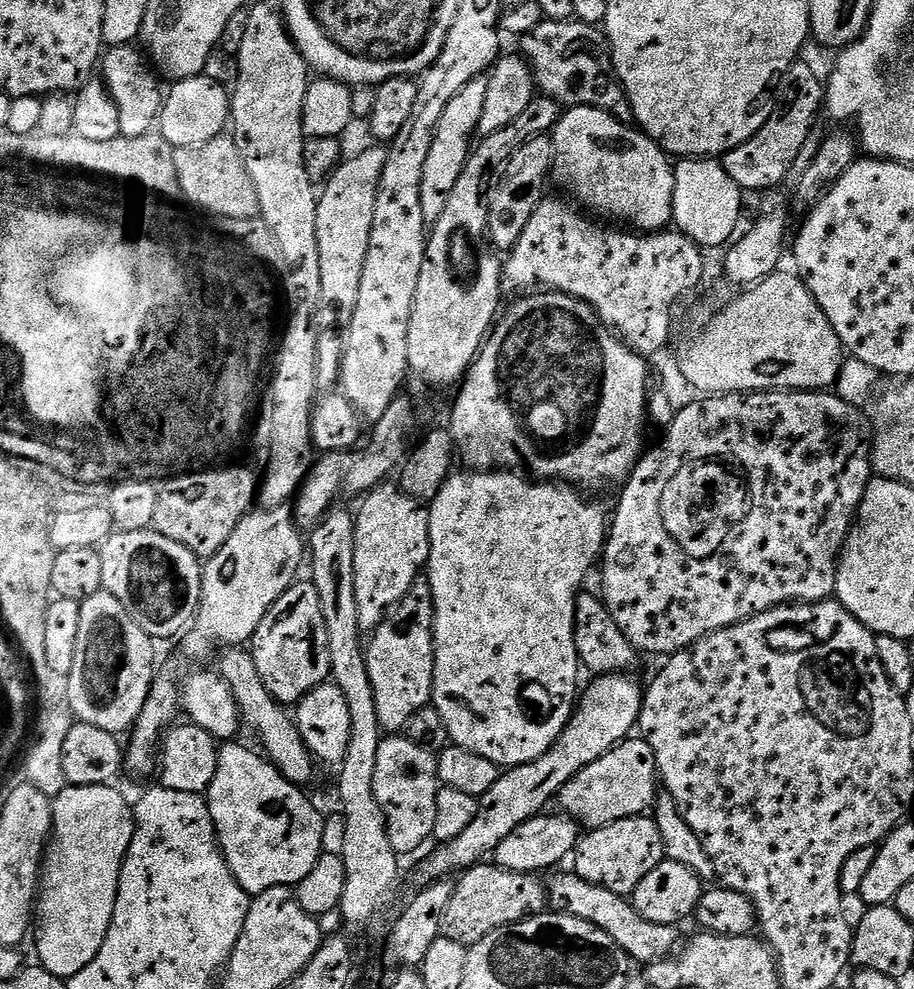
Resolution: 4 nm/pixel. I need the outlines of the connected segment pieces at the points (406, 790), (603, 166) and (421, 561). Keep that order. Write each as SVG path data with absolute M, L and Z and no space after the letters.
M388 734L381 739L374 770L374 798L378 798L378 806L386 816L390 846L394 846L397 856L407 857L407 852L416 852L433 839L436 799L441 787L433 749L424 748L404 734Z
M569 107L556 123L551 137L556 151L556 159L552 161L552 176L555 183L557 180L573 196L573 201L581 200L589 213L597 212L592 214L621 220L624 223L621 225L641 234L659 232L672 224L674 164L669 153L655 144L649 136L644 135L643 131L616 120L611 113L602 109Z
M395 483L377 484L363 497L360 513L355 513L354 530L354 594L358 602L358 622L365 633L375 632L388 613L399 604L413 582L425 571L430 554L430 522L428 508L419 500L405 494Z

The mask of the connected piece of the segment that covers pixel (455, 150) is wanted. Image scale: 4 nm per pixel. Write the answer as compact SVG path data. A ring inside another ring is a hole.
M487 75L474 78L470 86L462 86L462 91L450 101L450 106L442 110L442 118L438 122L438 130L434 134L434 142L430 142L430 154L426 158L426 167L422 169L422 218L425 225L436 223L438 214L446 207L450 193L454 191L458 177L468 161L468 153L474 147L474 139L477 135L479 119L482 118L482 110L485 105Z

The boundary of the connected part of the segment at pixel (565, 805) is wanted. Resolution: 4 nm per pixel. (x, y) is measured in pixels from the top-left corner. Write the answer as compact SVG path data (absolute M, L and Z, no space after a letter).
M629 738L611 748L602 758L590 762L570 782L560 787L559 811L572 817L577 824L591 830L610 826L610 822L625 820L631 816L645 815L653 807L658 795L658 773L654 750L646 741Z

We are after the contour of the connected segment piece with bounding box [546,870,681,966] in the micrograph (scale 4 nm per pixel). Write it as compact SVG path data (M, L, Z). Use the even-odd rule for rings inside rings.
M560 870L549 875L546 880L547 907L551 911L582 918L598 930L610 934L610 938L614 938L616 945L635 963L637 960L640 966L653 964L656 960L665 960L677 951L681 943L679 932L681 929L677 925L650 922L642 918L642 914L638 914L636 907L625 897L614 894L614 890L606 890L602 886L586 882L577 876L575 871L564 871Z

